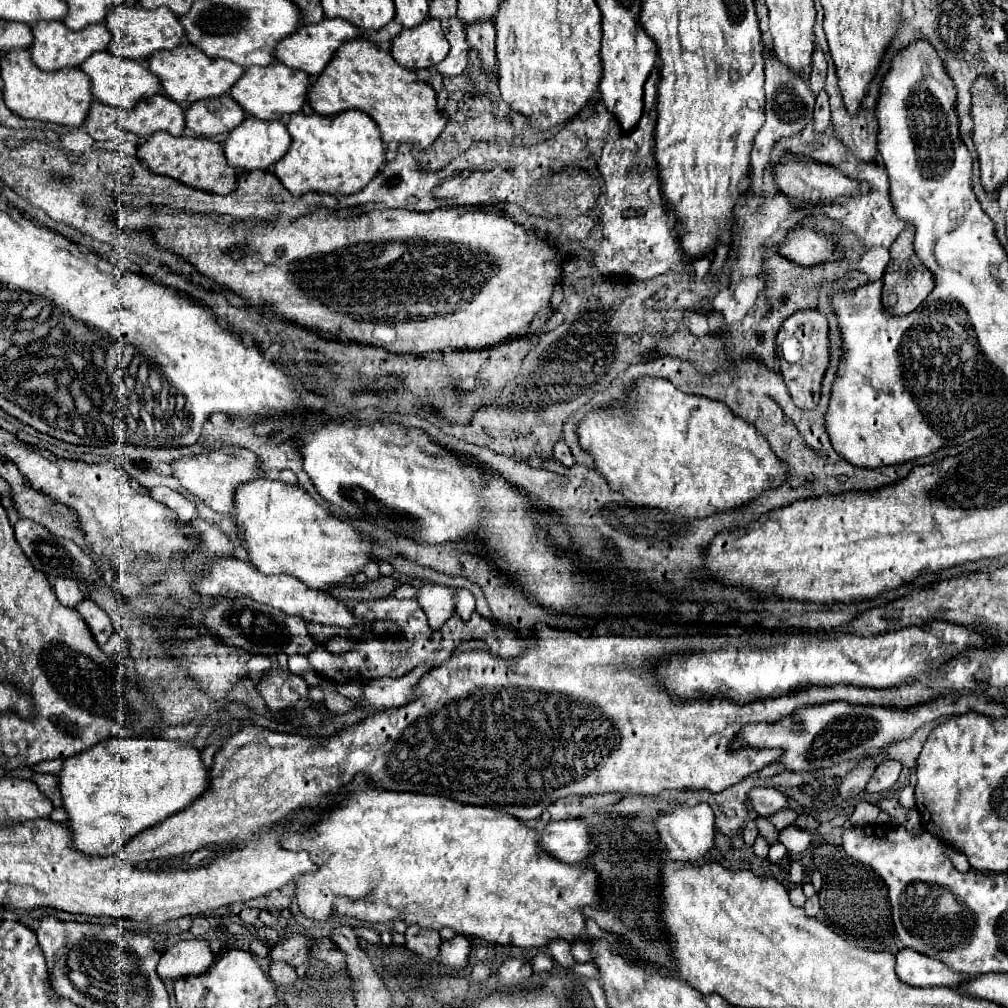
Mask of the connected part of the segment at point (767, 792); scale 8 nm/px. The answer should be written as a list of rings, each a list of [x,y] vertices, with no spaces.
[[[754,788],[748,794],[748,798],[750,798],[752,808],[760,816],[768,816],[768,814],[774,814],[778,810],[790,808],[788,806],[788,798],[780,790],[776,790],[776,788]]]

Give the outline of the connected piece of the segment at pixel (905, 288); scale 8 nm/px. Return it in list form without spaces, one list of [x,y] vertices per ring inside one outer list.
[[[910,226],[890,246],[890,262],[888,262],[886,272],[884,272],[884,278],[882,278],[882,282],[884,282],[884,286],[882,286],[882,304],[884,304],[884,310],[888,314],[892,314],[892,316],[904,316],[904,314],[914,312],[920,306],[920,302],[934,288],[932,274],[920,262],[920,258],[914,254],[912,240],[914,240],[914,228]]]

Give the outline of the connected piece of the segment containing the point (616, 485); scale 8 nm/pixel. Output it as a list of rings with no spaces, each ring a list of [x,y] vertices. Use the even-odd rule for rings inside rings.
[[[638,378],[636,382],[632,382],[628,388],[626,388],[626,398],[620,398],[620,400],[614,400],[610,402],[608,406],[598,406],[598,408],[592,408],[588,412],[588,416],[576,426],[576,434],[578,434],[578,442],[580,442],[580,448],[584,452],[588,452],[594,460],[594,468],[596,472],[600,472],[606,480],[608,480],[608,486],[614,490],[614,492],[620,492],[624,494],[626,500],[630,500],[632,504],[638,504],[638,506],[654,506],[654,508],[662,508],[662,510],[668,510],[668,512],[674,512],[674,514],[682,514],[682,516],[688,516],[688,518],[704,518],[712,512],[718,512],[718,510],[726,510],[726,508],[736,508],[736,506],[744,506],[748,504],[750,500],[758,498],[760,492],[768,490],[768,488],[776,488],[784,482],[784,476],[786,476],[786,466],[774,456],[774,452],[768,448],[768,442],[756,432],[756,428],[748,422],[744,422],[742,418],[734,416],[728,406],[724,406],[722,402],[716,402],[716,400],[710,400],[706,396],[696,396],[696,394],[684,394],[680,390],[676,390],[668,380],[664,378]]]

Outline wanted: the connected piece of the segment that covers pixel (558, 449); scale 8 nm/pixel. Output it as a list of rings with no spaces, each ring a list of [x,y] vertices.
[[[558,440],[558,442],[554,444],[552,456],[554,456],[560,464],[564,464],[564,466],[572,466],[572,464],[574,464],[574,458],[572,458],[572,454],[570,454],[570,448],[566,446],[564,440]]]

